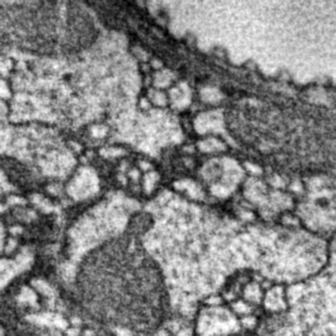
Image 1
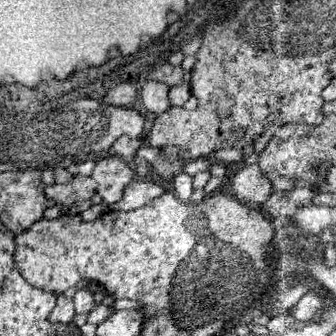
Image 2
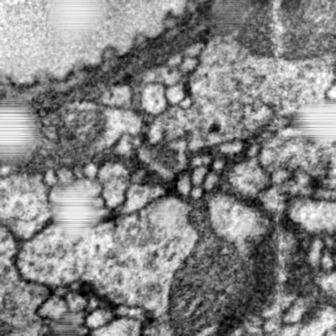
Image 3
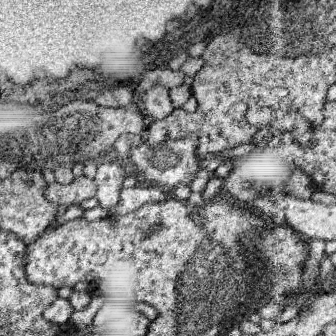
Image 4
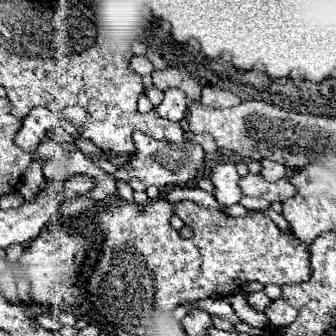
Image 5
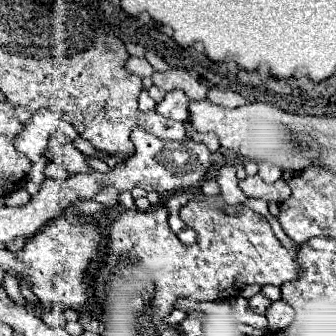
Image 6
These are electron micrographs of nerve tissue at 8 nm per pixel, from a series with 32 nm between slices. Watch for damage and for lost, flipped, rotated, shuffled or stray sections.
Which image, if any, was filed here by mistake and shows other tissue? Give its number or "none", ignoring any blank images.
none

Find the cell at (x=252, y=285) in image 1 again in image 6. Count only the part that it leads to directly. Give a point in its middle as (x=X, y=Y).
(x=258, y=303)

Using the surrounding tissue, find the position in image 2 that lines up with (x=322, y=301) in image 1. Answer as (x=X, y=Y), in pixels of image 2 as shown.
(x=17, y=311)

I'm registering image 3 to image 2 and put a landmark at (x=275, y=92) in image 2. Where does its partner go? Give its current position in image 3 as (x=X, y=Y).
(x=276, y=92)

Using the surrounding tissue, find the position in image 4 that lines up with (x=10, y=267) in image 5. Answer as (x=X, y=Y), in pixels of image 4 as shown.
(x=322, y=261)

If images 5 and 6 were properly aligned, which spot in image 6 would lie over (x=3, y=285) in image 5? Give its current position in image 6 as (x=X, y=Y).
(x=6, y=279)

